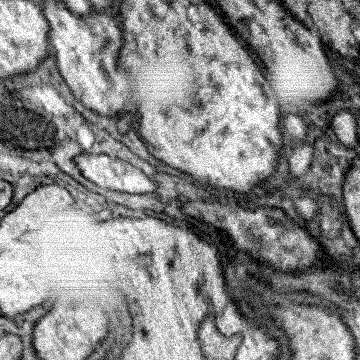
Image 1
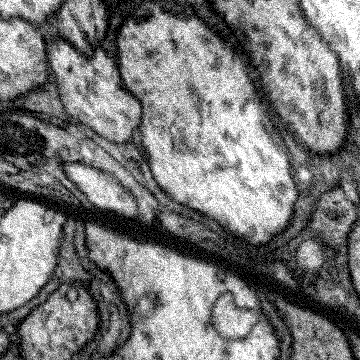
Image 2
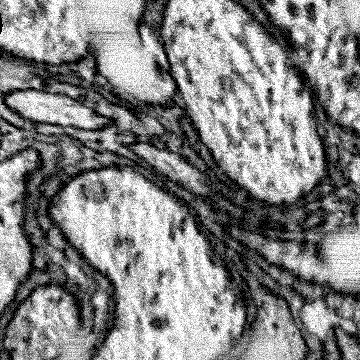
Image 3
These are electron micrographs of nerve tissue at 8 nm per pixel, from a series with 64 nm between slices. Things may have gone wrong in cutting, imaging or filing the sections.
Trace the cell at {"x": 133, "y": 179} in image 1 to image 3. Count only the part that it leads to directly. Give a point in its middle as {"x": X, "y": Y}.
{"x": 45, "y": 108}

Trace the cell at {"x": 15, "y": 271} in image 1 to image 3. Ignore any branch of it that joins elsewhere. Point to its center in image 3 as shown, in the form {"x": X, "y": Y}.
{"x": 3, "y": 257}

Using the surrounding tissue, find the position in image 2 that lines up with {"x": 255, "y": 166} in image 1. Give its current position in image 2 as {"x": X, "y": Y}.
{"x": 270, "y": 213}

